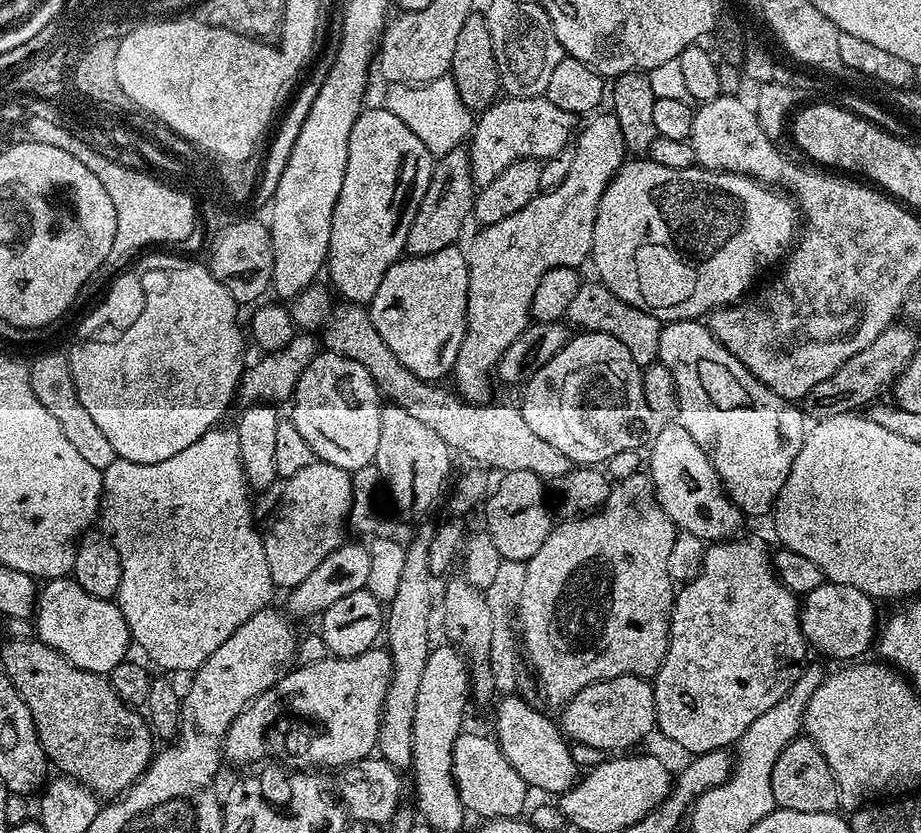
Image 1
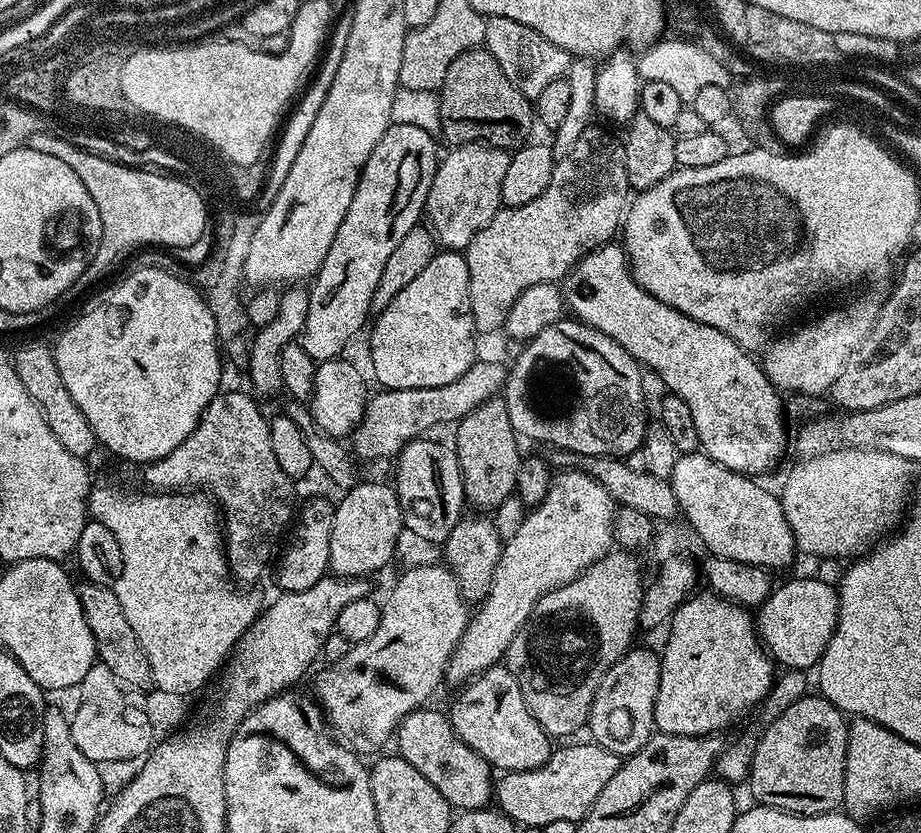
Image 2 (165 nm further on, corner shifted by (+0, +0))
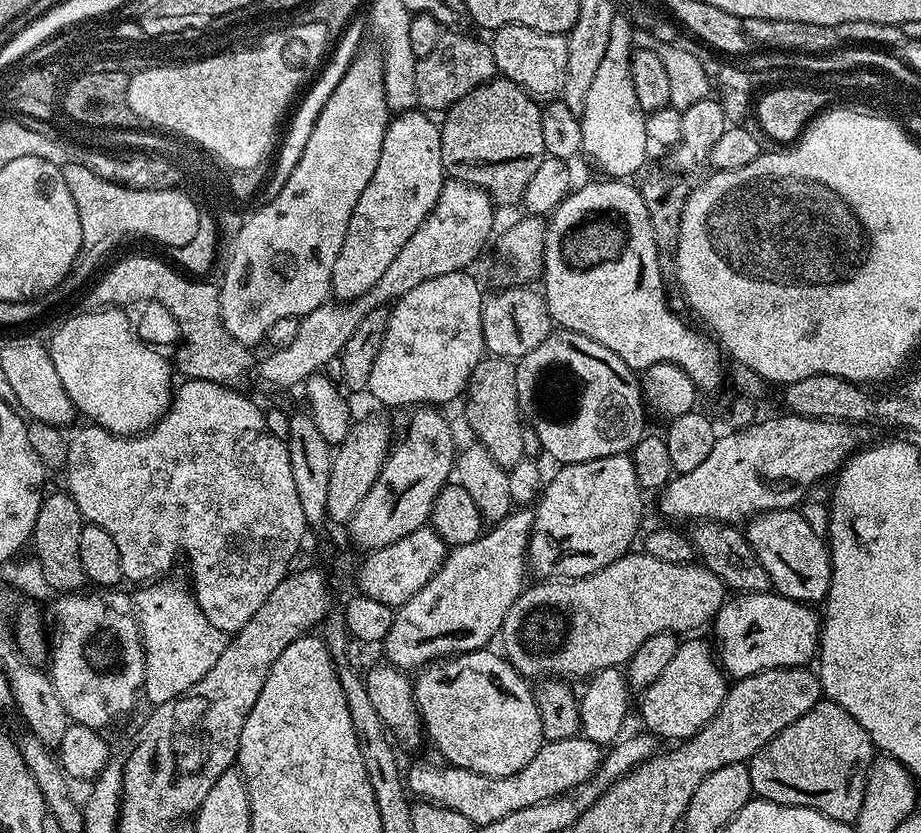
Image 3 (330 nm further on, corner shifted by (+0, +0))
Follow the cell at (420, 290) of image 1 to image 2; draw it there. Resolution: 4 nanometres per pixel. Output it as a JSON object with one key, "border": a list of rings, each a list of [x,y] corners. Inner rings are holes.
{"border":[[[440,250],[435,258],[375,317],[372,372],[381,389],[446,386],[478,359],[478,329],[470,306],[470,270],[464,252]]]}

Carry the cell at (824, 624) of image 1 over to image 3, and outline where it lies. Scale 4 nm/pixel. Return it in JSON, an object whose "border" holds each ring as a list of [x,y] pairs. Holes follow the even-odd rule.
{"border":[[[772,590],[733,595],[725,599],[714,617],[719,663],[725,673],[736,680],[771,668],[803,668],[811,665],[820,646],[821,623],[815,607]]]}

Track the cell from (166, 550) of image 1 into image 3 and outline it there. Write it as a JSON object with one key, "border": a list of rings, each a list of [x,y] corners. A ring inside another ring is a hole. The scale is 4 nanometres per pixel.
{"border":[[[148,582],[135,589],[132,596],[132,607],[136,610],[136,621],[140,627],[140,637],[144,643],[144,686],[143,699],[149,700],[149,705],[155,706],[162,702],[170,702],[176,696],[180,696],[190,686],[194,686],[218,662],[222,650],[226,650],[230,636],[229,633],[218,630],[202,614],[197,606],[195,597],[185,588],[179,588],[176,584],[164,584],[165,582]]]}

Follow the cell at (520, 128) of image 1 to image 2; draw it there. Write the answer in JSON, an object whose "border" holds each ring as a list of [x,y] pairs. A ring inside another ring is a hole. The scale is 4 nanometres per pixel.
{"border":[[[458,144],[451,151],[445,160],[443,157],[436,165],[424,212],[441,249],[464,250],[474,234],[485,228],[502,207],[500,183],[506,174],[509,153],[489,144]]]}

